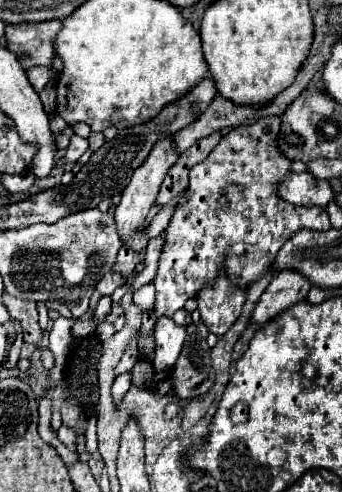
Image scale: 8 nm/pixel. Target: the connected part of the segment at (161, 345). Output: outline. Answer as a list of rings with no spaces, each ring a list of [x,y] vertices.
[[[157,318],[155,324],[155,355],[153,367],[157,372],[171,368],[185,342],[185,328],[179,328],[171,318]]]

